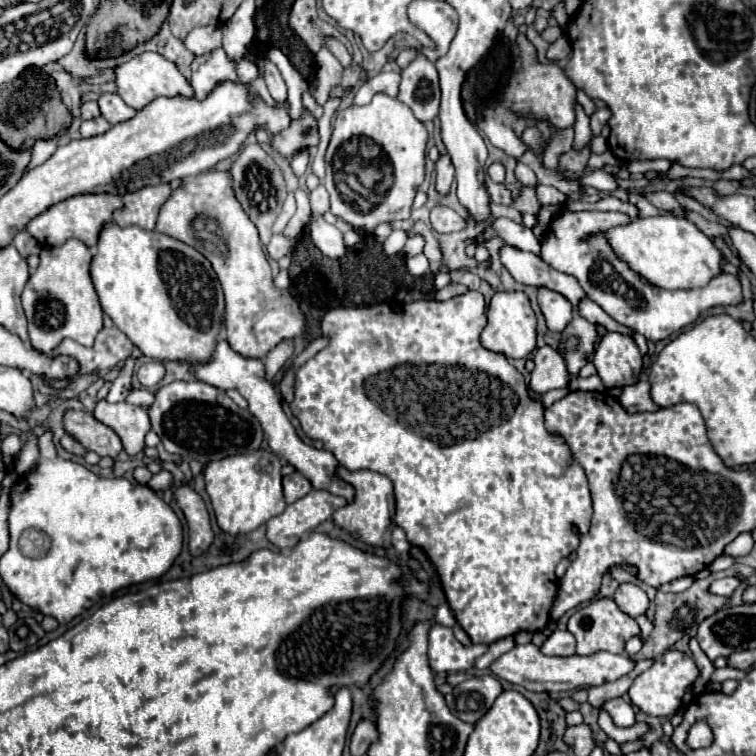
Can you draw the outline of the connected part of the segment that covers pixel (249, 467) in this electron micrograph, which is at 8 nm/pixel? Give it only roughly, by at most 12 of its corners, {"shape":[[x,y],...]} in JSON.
{"shape":[[271,451],[211,461],[203,475],[225,533],[287,507]]}

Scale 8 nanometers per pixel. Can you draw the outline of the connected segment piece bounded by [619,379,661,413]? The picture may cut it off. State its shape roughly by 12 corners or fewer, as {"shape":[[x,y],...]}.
{"shape":[[645,379],[625,387],[621,405],[629,413],[659,411],[649,397]]}

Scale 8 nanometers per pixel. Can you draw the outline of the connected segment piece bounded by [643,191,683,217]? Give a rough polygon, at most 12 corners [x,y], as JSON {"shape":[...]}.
{"shape":[[667,191],[643,195],[661,211],[683,217],[683,207]]}

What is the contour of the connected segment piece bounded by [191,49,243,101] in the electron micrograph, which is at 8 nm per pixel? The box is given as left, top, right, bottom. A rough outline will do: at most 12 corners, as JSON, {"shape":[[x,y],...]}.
{"shape":[[223,49],[197,57],[191,85],[203,101],[225,81],[241,83],[239,61]]}

